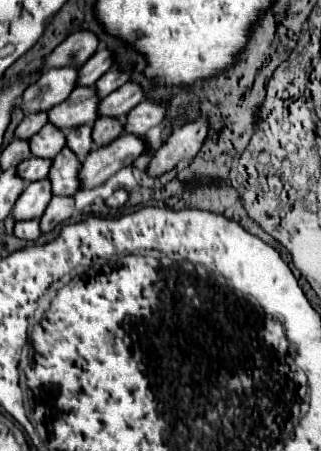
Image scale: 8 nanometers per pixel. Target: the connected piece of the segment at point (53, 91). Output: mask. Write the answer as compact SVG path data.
M63 66L63 68L51 68L41 74L35 86L29 86L21 98L21 104L29 112L41 112L57 106L59 102L65 102L69 94L79 86L79 66Z

